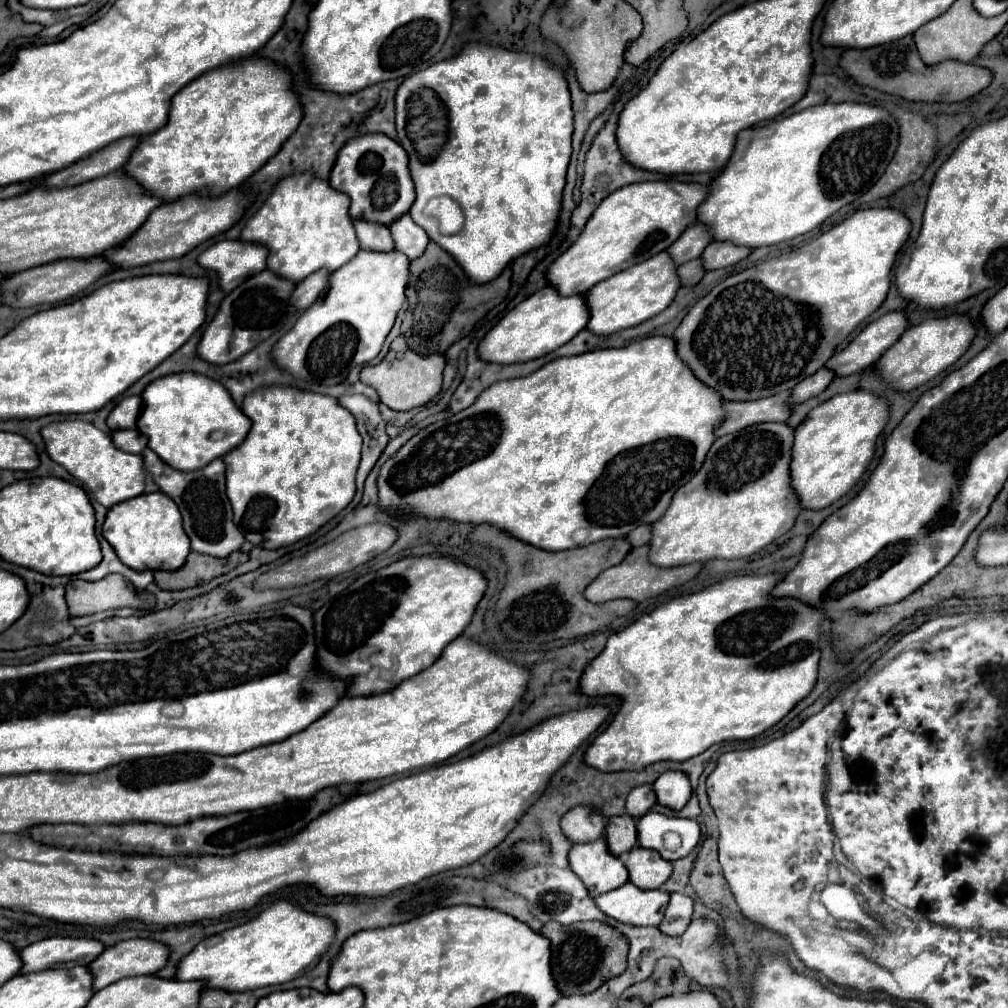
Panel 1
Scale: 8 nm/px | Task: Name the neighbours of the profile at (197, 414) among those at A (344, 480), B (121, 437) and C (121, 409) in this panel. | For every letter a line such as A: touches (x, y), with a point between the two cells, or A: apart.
A: touches (247, 433)
B: touches (143, 434)
C: touches (140, 411)

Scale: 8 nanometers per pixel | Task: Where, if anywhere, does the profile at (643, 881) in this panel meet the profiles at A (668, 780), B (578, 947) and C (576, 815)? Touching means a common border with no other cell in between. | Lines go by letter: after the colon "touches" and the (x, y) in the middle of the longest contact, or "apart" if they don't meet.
A: apart
B: apart
C: apart

